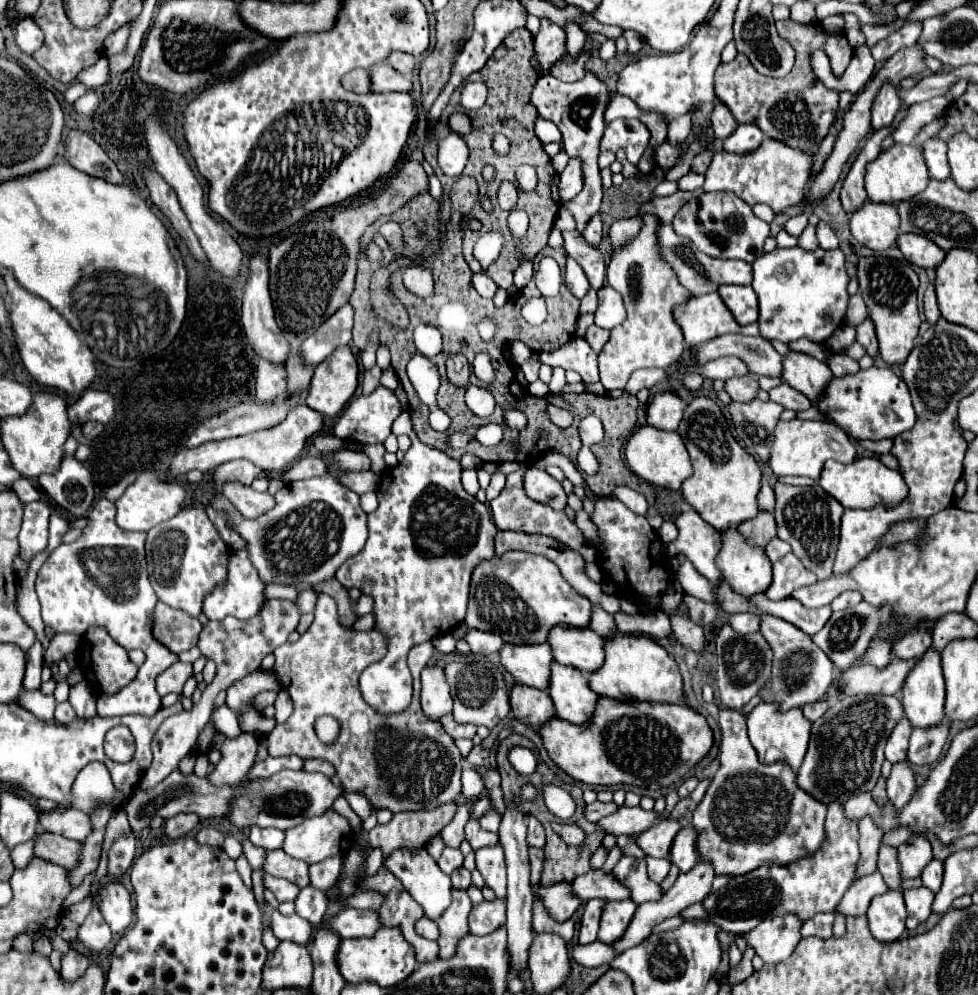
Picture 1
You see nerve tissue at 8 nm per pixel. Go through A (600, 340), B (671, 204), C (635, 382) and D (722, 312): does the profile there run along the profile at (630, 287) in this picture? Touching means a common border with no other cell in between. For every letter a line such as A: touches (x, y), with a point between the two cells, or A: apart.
A: touches (605, 343)
B: touches (653, 213)
C: touches (643, 368)
D: touches (680, 324)

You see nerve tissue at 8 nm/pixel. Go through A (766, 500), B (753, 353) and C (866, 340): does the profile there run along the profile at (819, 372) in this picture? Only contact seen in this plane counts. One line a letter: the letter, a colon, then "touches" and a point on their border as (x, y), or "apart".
A: apart
B: touches (782, 367)
C: apart

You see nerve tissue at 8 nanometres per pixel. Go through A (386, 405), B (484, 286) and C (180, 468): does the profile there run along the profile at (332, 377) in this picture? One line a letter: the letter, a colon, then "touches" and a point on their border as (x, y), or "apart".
A: touches (344, 408)
B: apart
C: touches (313, 409)

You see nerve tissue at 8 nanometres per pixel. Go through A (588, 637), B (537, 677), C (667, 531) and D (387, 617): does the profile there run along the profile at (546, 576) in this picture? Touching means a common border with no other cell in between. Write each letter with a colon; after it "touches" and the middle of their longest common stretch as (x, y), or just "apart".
A: touches (566, 625)
B: touches (525, 643)
C: apart
D: touches (470, 582)

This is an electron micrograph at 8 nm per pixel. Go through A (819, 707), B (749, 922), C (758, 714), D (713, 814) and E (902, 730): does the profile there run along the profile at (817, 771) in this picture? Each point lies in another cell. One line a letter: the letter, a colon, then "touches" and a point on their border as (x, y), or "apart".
A: touches (823, 713)
B: touches (834, 802)
C: touches (807, 746)
D: touches (807, 792)
E: touches (889, 736)

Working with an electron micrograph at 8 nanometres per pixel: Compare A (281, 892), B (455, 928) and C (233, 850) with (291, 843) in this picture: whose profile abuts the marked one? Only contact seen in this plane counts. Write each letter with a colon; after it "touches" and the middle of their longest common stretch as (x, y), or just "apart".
A: apart
B: apart
C: apart

